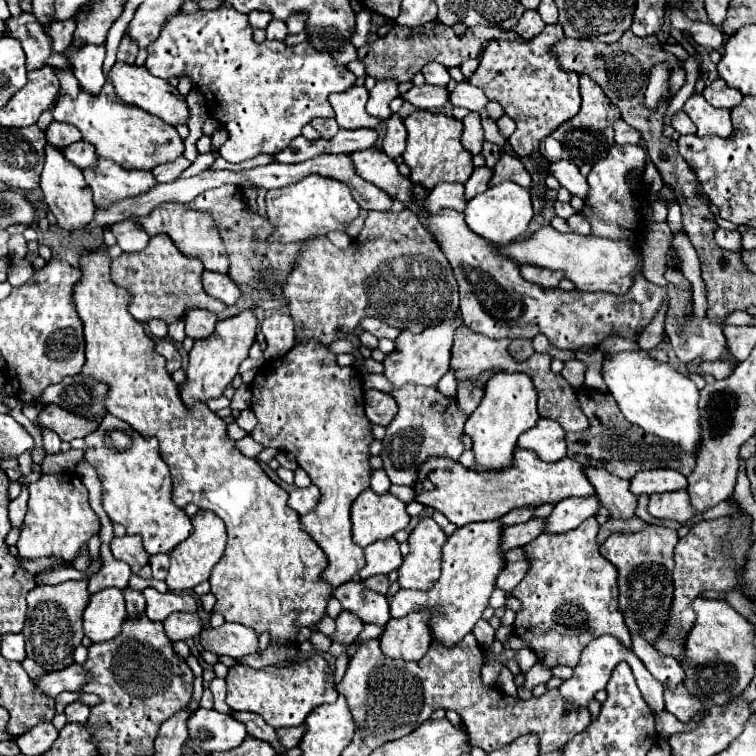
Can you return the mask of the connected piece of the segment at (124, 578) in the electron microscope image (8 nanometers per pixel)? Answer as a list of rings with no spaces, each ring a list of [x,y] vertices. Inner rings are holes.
[[[101,544],[99,554],[103,560],[103,568],[97,574],[89,576],[89,592],[95,594],[95,592],[101,592],[109,586],[117,586],[123,590],[129,582],[131,568],[125,562],[119,562],[113,558],[113,554],[109,552],[109,544]]]

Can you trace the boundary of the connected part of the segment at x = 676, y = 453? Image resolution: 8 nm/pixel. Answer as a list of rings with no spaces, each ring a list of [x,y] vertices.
[[[591,388],[577,390],[577,402],[581,412],[589,418],[589,428],[585,432],[567,432],[567,456],[581,466],[595,466],[605,468],[621,478],[631,478],[641,470],[653,470],[653,468],[673,468],[681,472],[683,476],[689,476],[695,468],[695,456],[689,452],[683,452],[677,444],[661,440],[657,436],[647,434],[645,430],[629,424],[625,416],[621,416],[621,410],[617,408],[617,402],[609,392],[595,392]]]

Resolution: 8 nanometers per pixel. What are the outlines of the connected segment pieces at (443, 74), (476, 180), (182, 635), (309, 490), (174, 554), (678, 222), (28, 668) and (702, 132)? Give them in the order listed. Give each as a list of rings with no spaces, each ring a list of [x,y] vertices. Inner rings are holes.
[[[429,62],[421,72],[423,72],[427,84],[433,84],[433,86],[447,86],[447,82],[451,80],[447,68],[437,62]]]
[[[487,166],[475,168],[471,178],[465,182],[465,200],[471,200],[473,196],[485,192],[489,188],[489,180],[491,180],[491,170]]]
[[[173,614],[169,616],[165,622],[165,632],[167,636],[177,642],[177,640],[187,640],[187,638],[193,638],[197,636],[201,630],[203,630],[203,624],[201,624],[201,618],[199,614]]]
[[[307,486],[307,488],[293,488],[289,492],[289,500],[287,500],[287,506],[293,508],[297,514],[305,514],[309,510],[315,508],[317,504],[317,496],[319,494],[319,488],[317,486]]]
[[[199,510],[193,518],[193,528],[195,532],[177,544],[177,548],[173,548],[169,552],[171,556],[171,568],[167,572],[165,584],[169,586],[169,590],[173,592],[183,592],[183,590],[193,590],[197,584],[205,582],[213,570],[213,566],[221,560],[223,550],[225,550],[225,542],[227,542],[227,532],[223,526],[223,520],[219,516],[215,516],[209,510]]]
[[[673,201],[670,203],[668,210],[667,224],[675,234],[675,232],[683,230],[681,208],[677,202]]]
[[[25,658],[21,664],[23,664],[25,672],[29,674],[29,678],[31,678],[33,682],[35,682],[35,680],[39,680],[43,674],[47,674],[47,672],[45,672],[45,670],[43,670],[43,668],[41,668],[37,662],[33,662],[31,658]]]
[[[693,92],[691,98],[685,102],[683,112],[689,114],[689,118],[695,122],[697,126],[697,136],[721,136],[727,138],[733,132],[733,124],[731,124],[731,116],[729,110],[725,108],[715,108],[711,106],[703,94]]]

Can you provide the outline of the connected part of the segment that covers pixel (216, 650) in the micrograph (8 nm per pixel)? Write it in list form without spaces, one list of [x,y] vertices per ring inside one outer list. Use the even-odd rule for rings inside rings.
[[[223,624],[221,628],[205,628],[199,644],[217,656],[239,658],[257,652],[257,634],[241,624]]]

